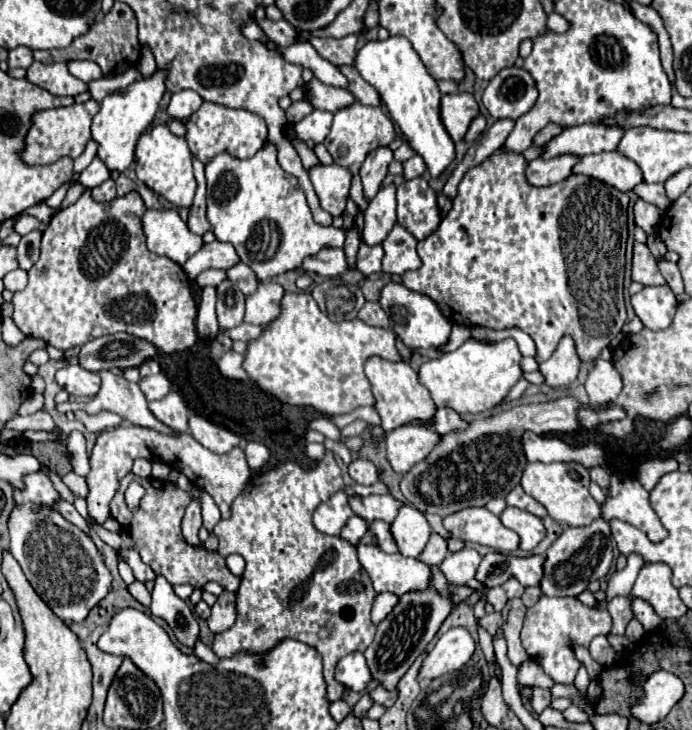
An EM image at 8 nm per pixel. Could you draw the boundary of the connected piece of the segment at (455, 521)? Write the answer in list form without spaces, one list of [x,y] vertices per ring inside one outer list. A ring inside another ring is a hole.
[[[468,507],[452,513],[444,519],[444,527],[462,541],[488,545],[496,551],[514,551],[520,545],[518,533],[506,529],[486,507]]]

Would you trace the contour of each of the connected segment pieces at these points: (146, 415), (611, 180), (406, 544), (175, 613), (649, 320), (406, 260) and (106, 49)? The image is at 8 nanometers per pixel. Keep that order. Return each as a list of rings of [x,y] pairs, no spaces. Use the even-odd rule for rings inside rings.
[[[100,371],[100,379],[102,379],[102,387],[98,395],[92,397],[92,401],[88,403],[80,403],[78,405],[80,409],[88,413],[98,413],[102,409],[108,409],[108,411],[118,413],[132,425],[154,429],[164,435],[176,435],[176,431],[166,427],[162,421],[158,421],[150,413],[148,401],[144,393],[140,391],[138,383],[130,383],[122,375],[116,375],[112,371]]]
[[[618,151],[600,153],[600,155],[586,155],[574,167],[574,173],[582,173],[602,183],[608,183],[620,191],[632,191],[638,183],[644,181],[642,169],[632,163],[628,157],[620,155]]]
[[[404,505],[400,509],[400,515],[392,523],[392,535],[398,551],[406,557],[418,557],[424,551],[430,533],[432,529],[426,517],[410,505]]]
[[[162,575],[156,577],[150,611],[152,615],[162,617],[172,627],[180,643],[190,649],[194,647],[194,641],[198,639],[198,619],[190,611],[190,607],[172,591],[172,585]]]
[[[668,285],[644,287],[632,297],[632,307],[644,327],[652,331],[666,329],[676,313],[676,297]]]
[[[394,225],[394,229],[388,233],[388,237],[382,241],[384,247],[384,259],[382,259],[382,271],[388,275],[402,275],[406,271],[418,269],[422,265],[418,253],[416,253],[416,239],[410,231],[406,231],[400,225]]]
[[[116,1],[112,11],[102,17],[102,21],[94,23],[88,33],[76,37],[70,47],[60,51],[34,51],[34,61],[40,63],[56,63],[56,61],[74,61],[74,59],[90,59],[98,63],[106,77],[114,77],[124,73],[130,67],[138,65],[140,59],[140,41],[138,41],[138,29],[136,29],[136,15],[126,5]]]

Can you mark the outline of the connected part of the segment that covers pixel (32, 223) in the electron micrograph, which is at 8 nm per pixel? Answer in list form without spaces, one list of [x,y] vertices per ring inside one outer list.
[[[20,215],[20,217],[18,217],[18,221],[16,221],[16,225],[14,225],[14,231],[18,231],[20,235],[28,235],[28,233],[30,233],[30,231],[34,231],[34,229],[44,231],[44,229],[46,229],[46,223],[38,221],[36,217]]]

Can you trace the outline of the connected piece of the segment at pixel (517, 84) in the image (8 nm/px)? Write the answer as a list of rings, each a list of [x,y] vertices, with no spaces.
[[[506,67],[484,89],[482,103],[494,119],[518,119],[538,99],[536,81],[526,69]]]

